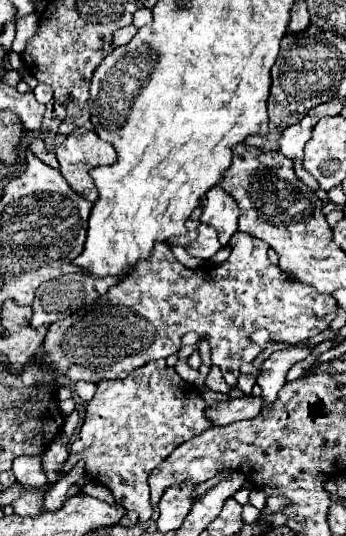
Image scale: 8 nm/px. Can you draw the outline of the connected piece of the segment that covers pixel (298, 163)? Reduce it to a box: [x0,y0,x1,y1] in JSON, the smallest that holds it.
[292,158,319,192]

